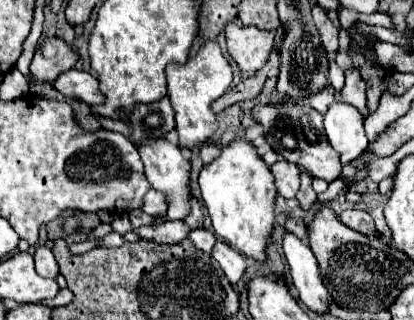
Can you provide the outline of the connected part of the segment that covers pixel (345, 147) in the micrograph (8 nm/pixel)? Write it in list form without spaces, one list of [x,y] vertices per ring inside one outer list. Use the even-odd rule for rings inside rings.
[[[333,102],[323,116],[323,126],[329,146],[341,156],[341,164],[359,158],[369,146],[363,130],[363,116],[351,104]]]

